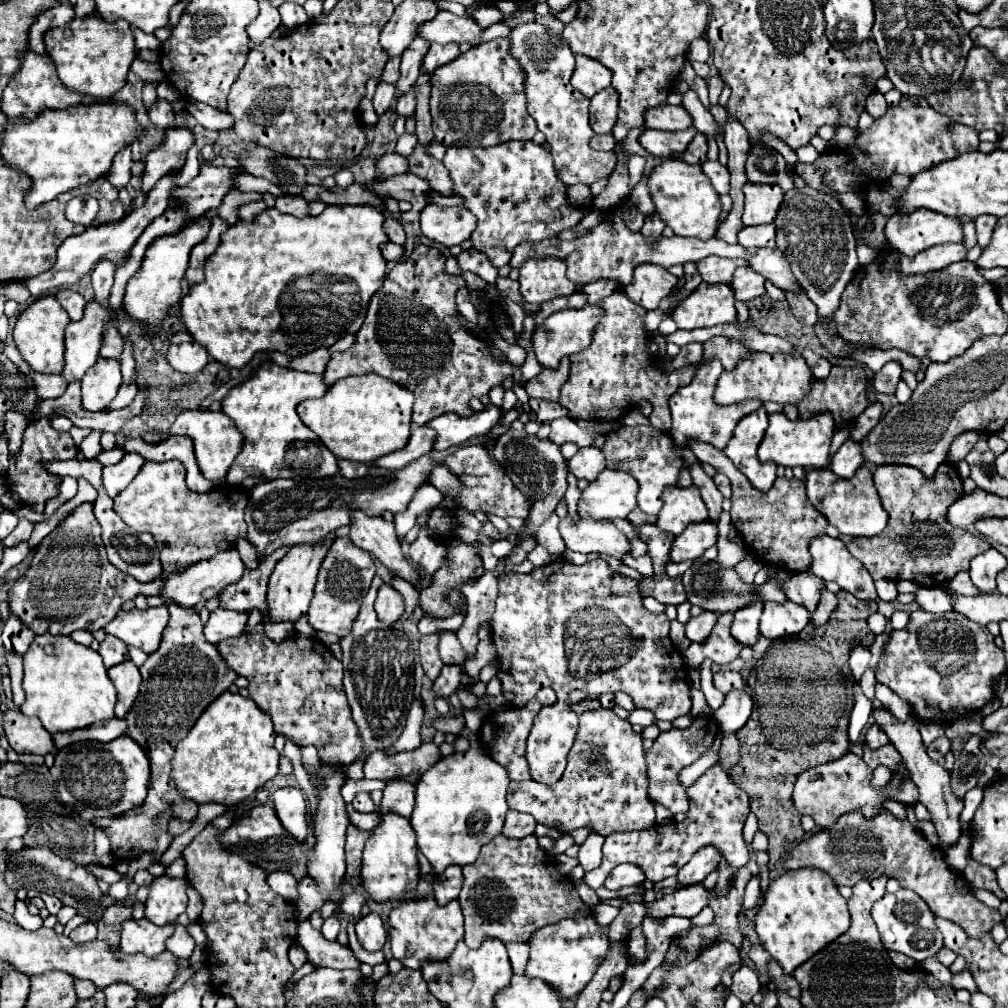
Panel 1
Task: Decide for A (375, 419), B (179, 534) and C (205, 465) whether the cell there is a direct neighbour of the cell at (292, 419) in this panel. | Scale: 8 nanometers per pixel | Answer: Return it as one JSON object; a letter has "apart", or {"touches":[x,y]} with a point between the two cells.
{"A":{"touches":[310,428]},"B":{"touches":[233,484]},"C":{"touches":[241,443]}}

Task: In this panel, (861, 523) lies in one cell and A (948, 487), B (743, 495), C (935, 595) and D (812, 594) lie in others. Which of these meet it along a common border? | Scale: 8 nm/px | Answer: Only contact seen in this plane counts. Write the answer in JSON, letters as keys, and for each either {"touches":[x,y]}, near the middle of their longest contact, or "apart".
{"A":{"touches":[881,506]},"B":{"touches":[813,505]},"C":"apart","D":"apart"}

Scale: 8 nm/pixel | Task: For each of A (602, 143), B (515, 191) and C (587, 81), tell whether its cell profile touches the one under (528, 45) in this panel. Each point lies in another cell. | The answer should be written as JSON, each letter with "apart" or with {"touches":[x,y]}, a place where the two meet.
{"A":{"touches":[596,148]},"B":{"touches":[555,169]},"C":{"touches":[572,84]}}

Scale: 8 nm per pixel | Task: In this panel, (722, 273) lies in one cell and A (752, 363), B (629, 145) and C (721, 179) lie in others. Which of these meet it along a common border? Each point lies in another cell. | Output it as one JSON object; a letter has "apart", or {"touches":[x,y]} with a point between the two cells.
{"A":"apart","B":"apart","C":"apart"}

